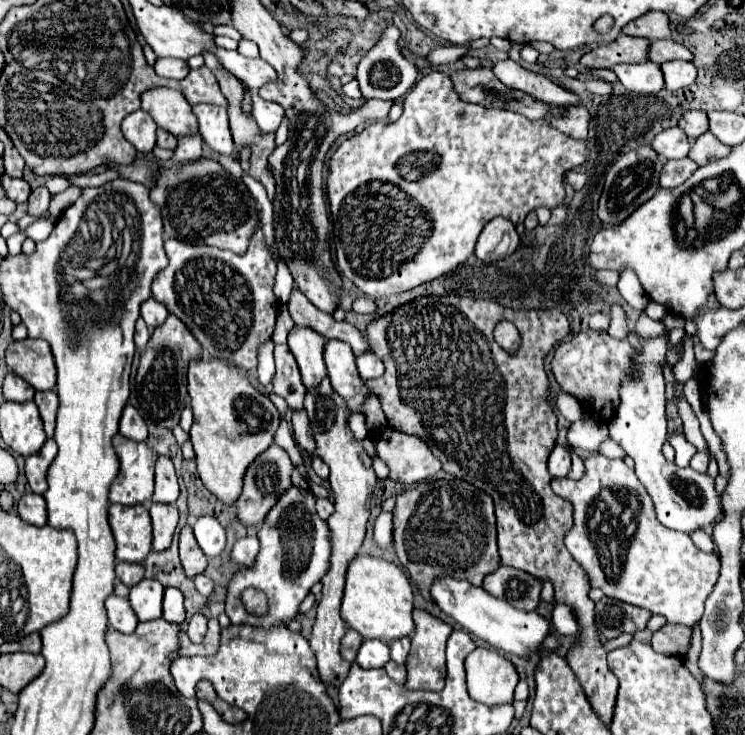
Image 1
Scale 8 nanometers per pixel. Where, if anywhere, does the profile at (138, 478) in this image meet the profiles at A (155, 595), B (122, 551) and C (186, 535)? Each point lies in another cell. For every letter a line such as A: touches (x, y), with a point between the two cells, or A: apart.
A: apart
B: touches (128, 505)
C: apart

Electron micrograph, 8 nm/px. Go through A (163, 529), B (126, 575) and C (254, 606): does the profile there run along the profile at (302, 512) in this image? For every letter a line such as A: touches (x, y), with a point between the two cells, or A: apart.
A: apart
B: apart
C: touches (245, 607)

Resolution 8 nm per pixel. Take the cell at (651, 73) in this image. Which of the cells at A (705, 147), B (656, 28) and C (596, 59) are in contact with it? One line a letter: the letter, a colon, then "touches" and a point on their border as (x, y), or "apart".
A: apart
B: apart
C: touches (628, 62)

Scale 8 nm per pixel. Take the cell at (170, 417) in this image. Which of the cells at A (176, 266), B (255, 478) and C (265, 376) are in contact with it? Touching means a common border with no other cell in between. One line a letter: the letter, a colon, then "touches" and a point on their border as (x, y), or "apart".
A: touches (189, 330)
B: apart
C: apart

